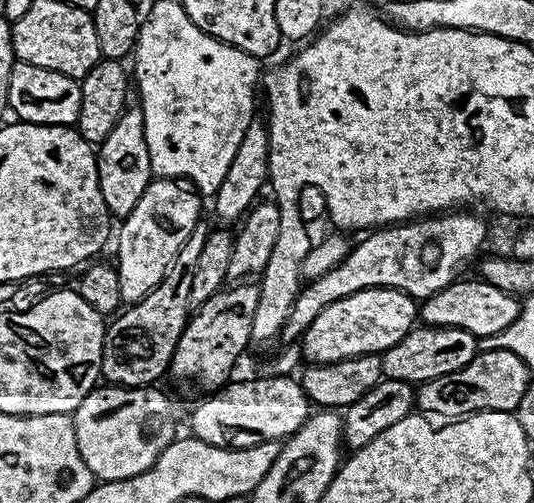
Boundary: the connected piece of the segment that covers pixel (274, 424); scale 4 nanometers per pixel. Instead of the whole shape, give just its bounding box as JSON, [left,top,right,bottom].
[191,376,310,450]

